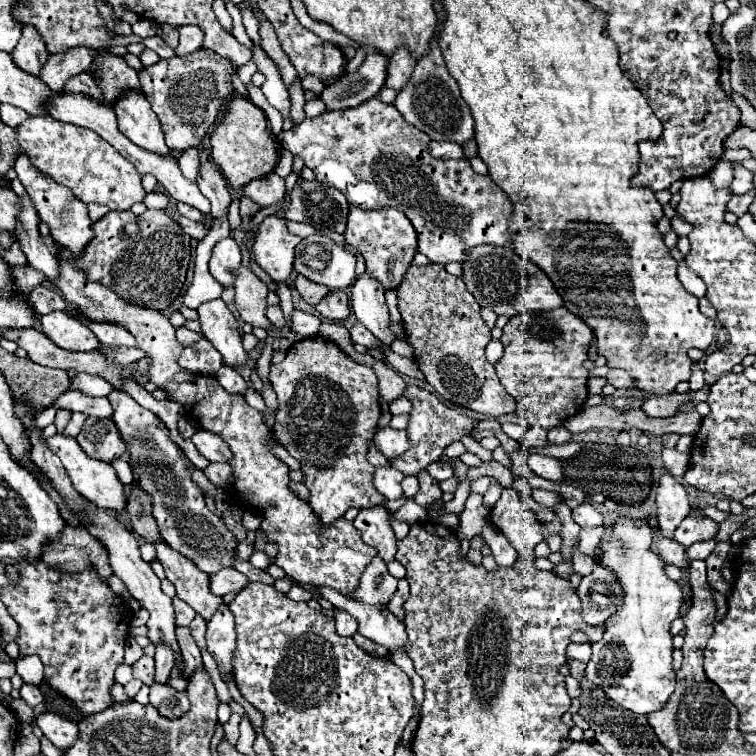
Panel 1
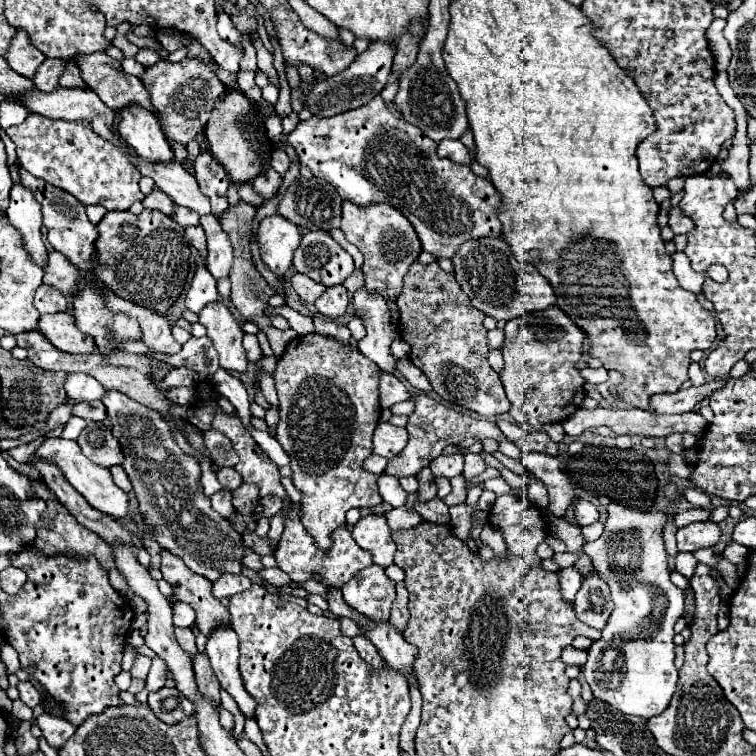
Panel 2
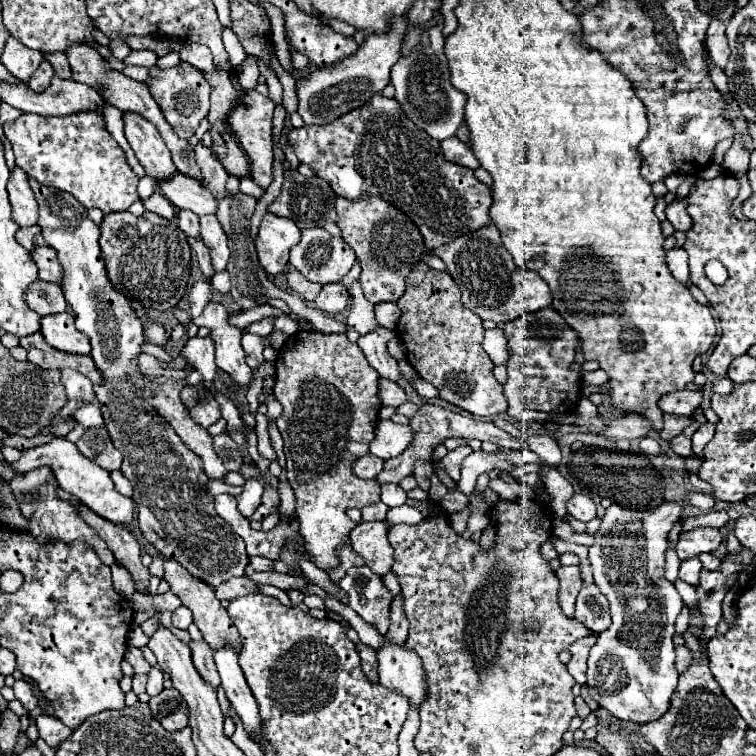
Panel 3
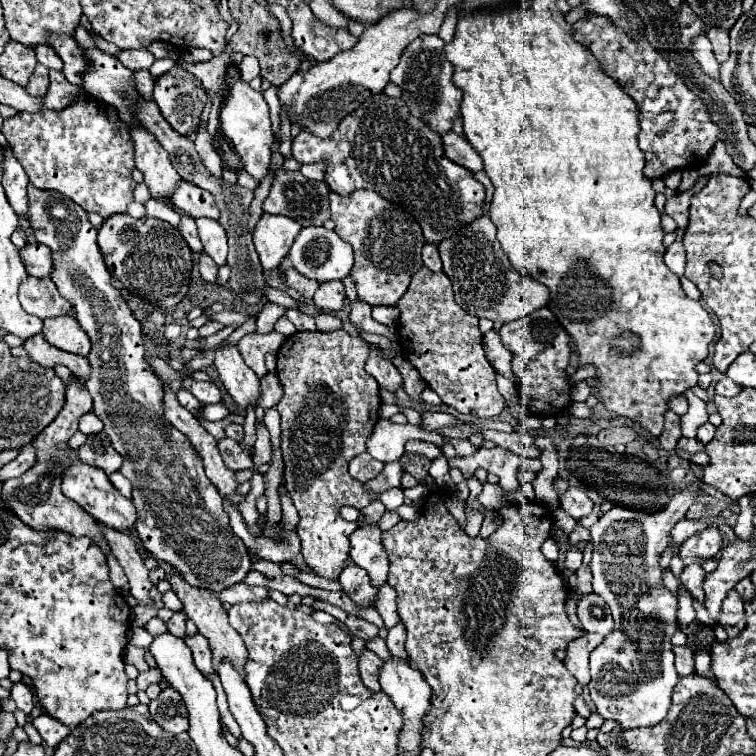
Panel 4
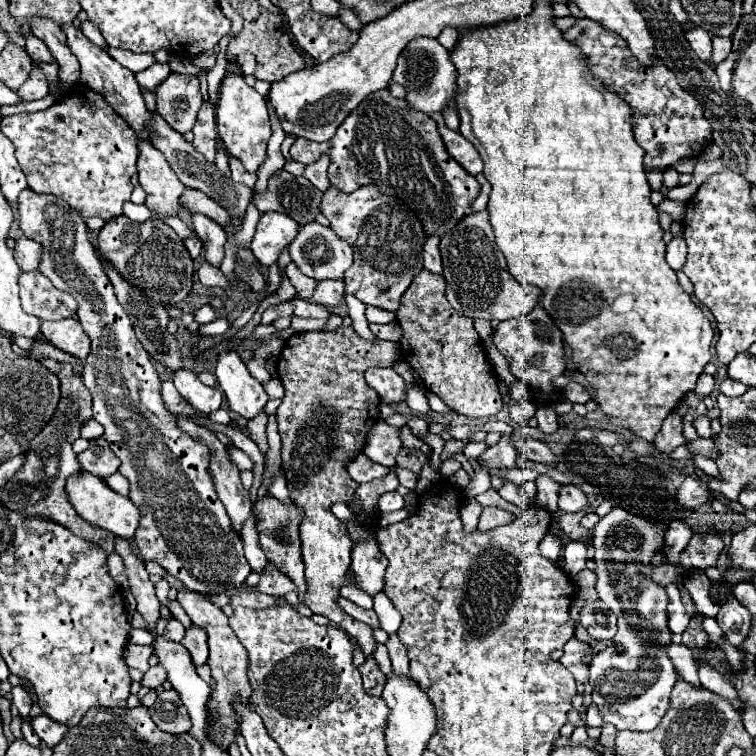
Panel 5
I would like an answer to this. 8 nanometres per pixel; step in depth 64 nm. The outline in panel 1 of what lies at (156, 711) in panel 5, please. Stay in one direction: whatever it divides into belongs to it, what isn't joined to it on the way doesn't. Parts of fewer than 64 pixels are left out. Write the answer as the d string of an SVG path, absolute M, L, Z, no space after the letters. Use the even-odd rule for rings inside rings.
M152 684L150 686L150 704L164 718L180 718L190 710L190 700L186 692L174 690L170 684Z

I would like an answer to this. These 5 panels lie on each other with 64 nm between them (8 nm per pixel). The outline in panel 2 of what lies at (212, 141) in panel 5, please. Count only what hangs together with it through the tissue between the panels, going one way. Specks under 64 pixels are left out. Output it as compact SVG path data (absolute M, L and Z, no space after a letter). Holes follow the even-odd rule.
M202 152L196 158L194 178L196 178L200 190L204 192L204 196L208 196L208 200L212 204L212 214L214 216L224 214L224 210L228 208L226 194L228 194L230 178L228 178L226 170L212 158L210 152Z

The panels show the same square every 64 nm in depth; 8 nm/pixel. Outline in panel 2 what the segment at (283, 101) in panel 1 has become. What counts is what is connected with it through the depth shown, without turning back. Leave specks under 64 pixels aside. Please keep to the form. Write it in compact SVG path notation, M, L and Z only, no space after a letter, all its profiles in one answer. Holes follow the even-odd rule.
M268 82L266 86L262 87L262 96L264 96L264 100L266 100L266 102L270 102L272 106L276 106L278 96L280 96L280 88L278 88L276 84Z

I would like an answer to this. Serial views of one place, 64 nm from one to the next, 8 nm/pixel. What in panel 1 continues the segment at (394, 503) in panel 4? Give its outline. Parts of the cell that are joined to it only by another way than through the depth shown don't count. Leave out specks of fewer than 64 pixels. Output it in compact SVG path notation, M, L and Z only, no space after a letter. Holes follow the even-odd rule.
M390 464L378 466L374 470L374 486L382 496L386 496L386 500L396 500L402 496L400 482L404 480L404 476L406 476L404 472L400 472L398 468L392 468Z

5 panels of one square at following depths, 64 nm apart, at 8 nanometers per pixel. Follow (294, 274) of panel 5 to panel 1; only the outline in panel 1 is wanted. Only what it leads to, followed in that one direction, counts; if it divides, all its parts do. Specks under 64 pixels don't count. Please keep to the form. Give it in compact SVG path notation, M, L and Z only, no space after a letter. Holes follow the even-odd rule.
M300 274L296 276L294 286L296 286L296 290L300 292L300 296L302 296L310 306L318 304L318 302L320 302L324 296L328 296L328 292L330 292L326 286L320 286L320 284L316 284L316 282L300 276Z

